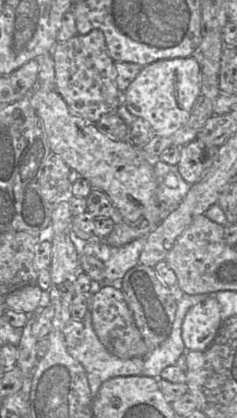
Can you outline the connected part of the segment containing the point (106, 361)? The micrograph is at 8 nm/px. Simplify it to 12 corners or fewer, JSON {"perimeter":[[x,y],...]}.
{"perimeter":[[89,310],[68,352],[84,367],[93,401],[105,381],[141,375],[144,358],[111,354]]}

